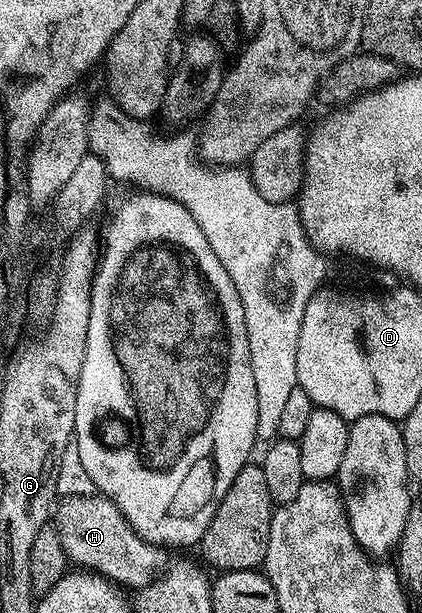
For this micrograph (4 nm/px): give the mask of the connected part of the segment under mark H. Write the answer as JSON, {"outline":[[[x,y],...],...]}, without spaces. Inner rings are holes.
{"outline":[[[103,495],[91,496],[63,498],[55,506],[54,524],[58,539],[62,539],[62,551],[73,566],[98,573],[121,587],[132,591],[146,587],[168,568],[169,554],[139,537],[114,502]]]}

